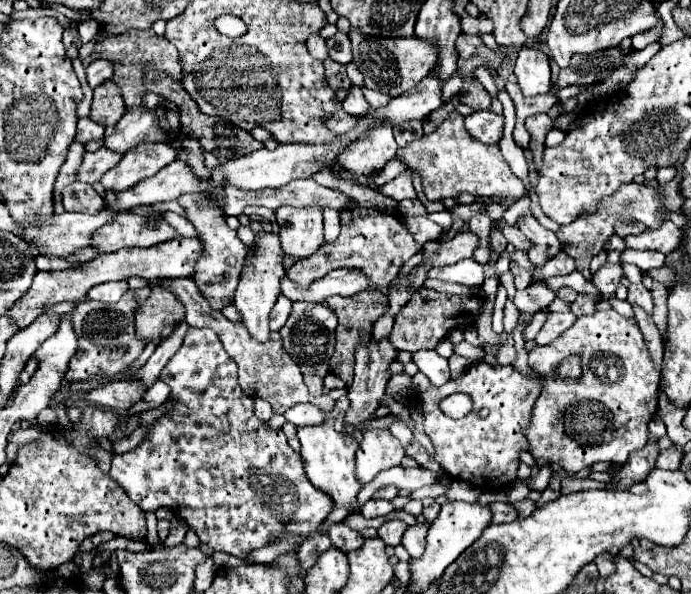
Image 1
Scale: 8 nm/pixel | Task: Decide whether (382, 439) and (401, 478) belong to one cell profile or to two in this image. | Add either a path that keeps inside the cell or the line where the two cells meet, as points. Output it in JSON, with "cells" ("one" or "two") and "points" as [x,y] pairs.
{"cells":"two","points":[[362,485],[366,485],[367,483],[370,483],[372,480],[375,480],[375,477],[380,472],[390,469],[391,467],[400,466]]}

